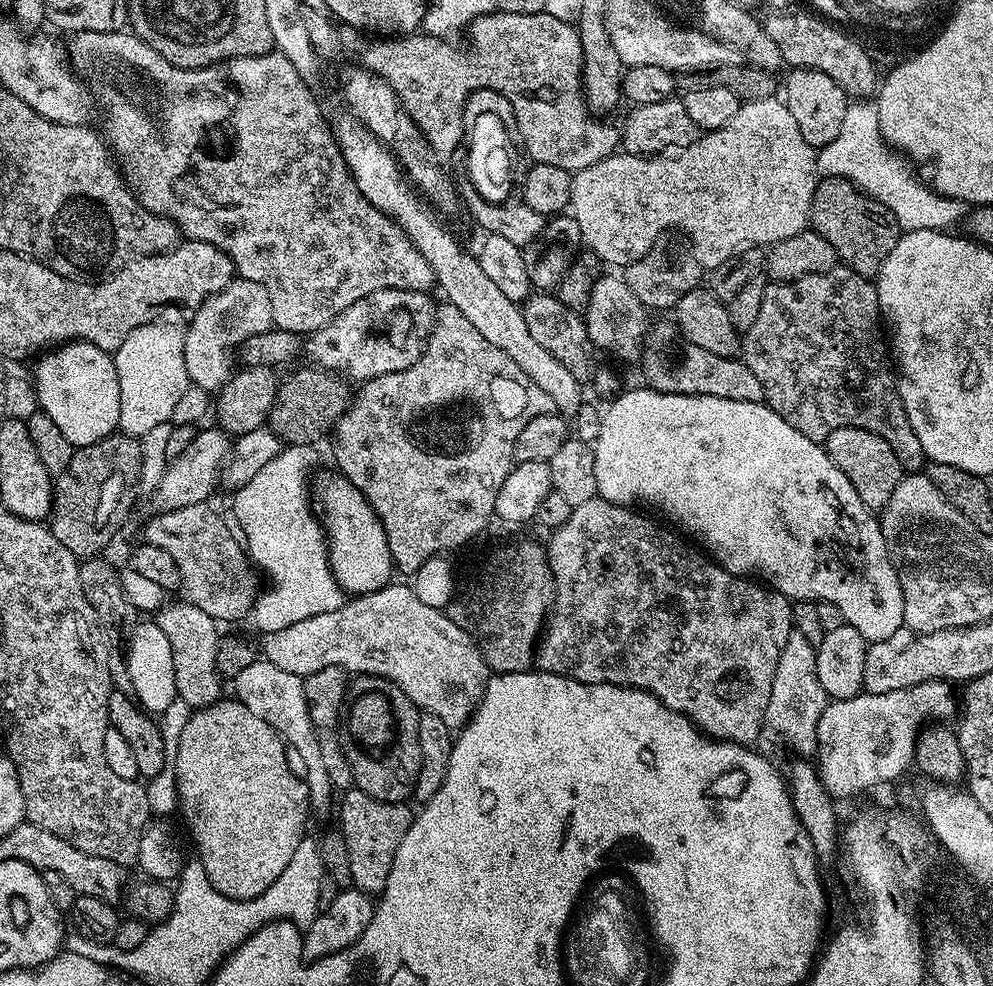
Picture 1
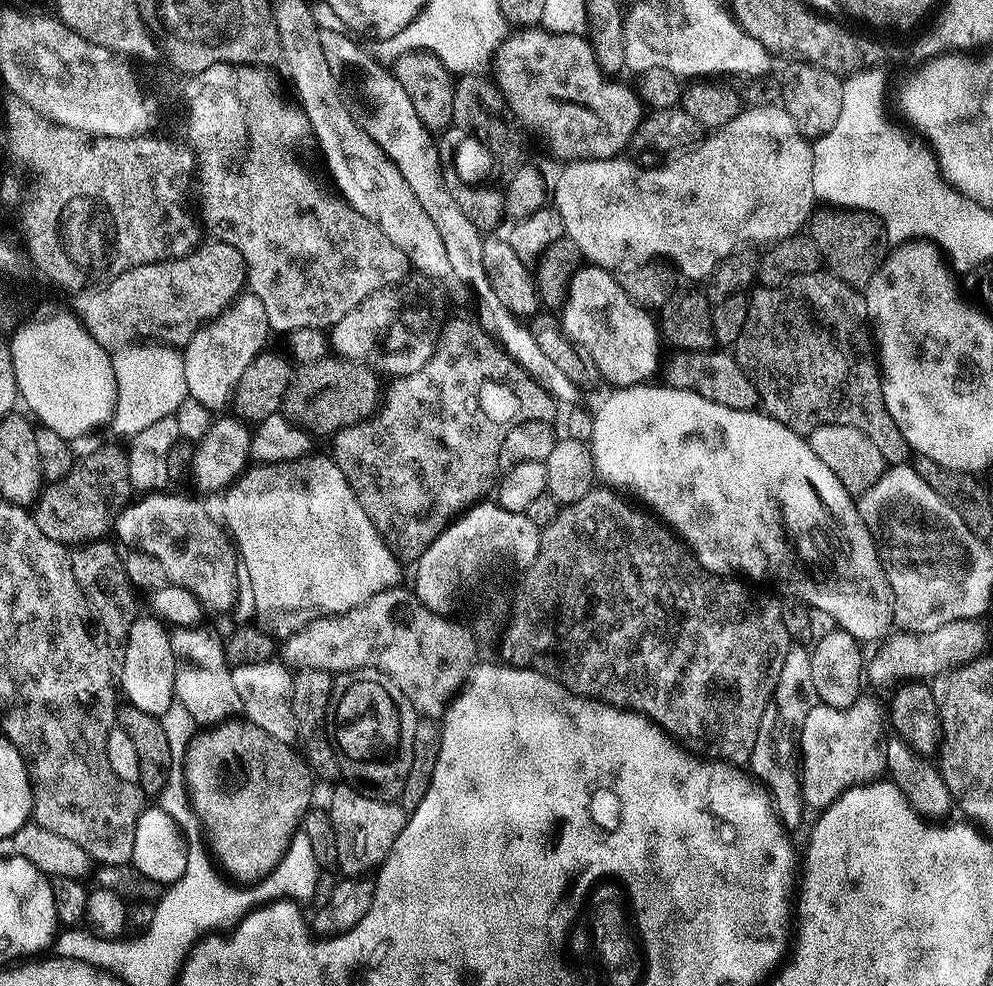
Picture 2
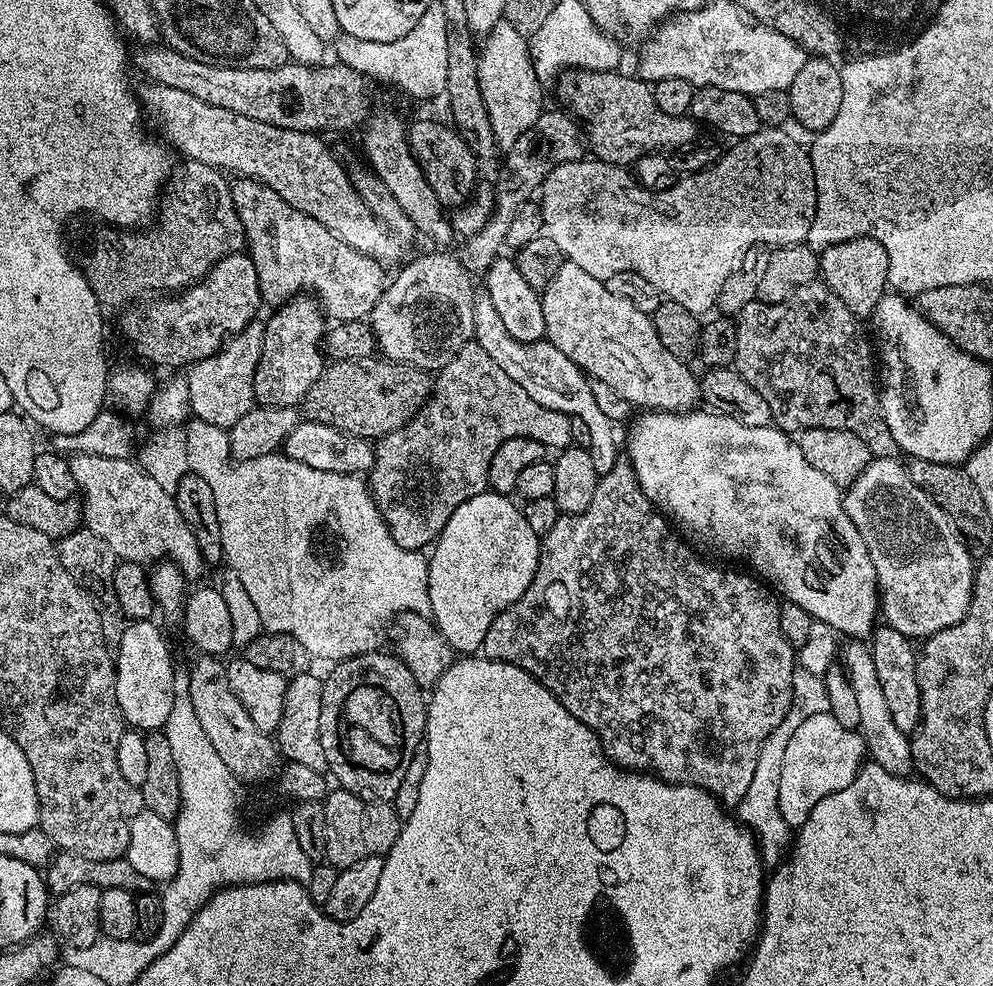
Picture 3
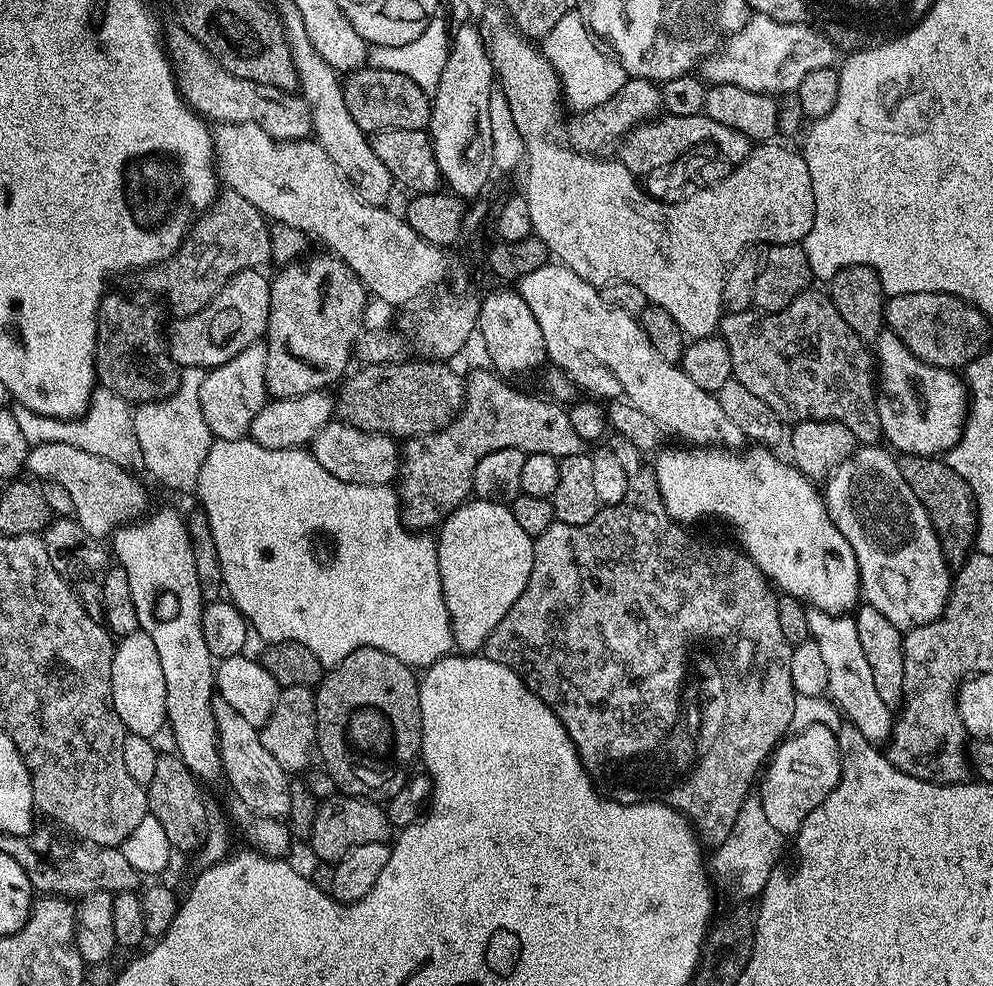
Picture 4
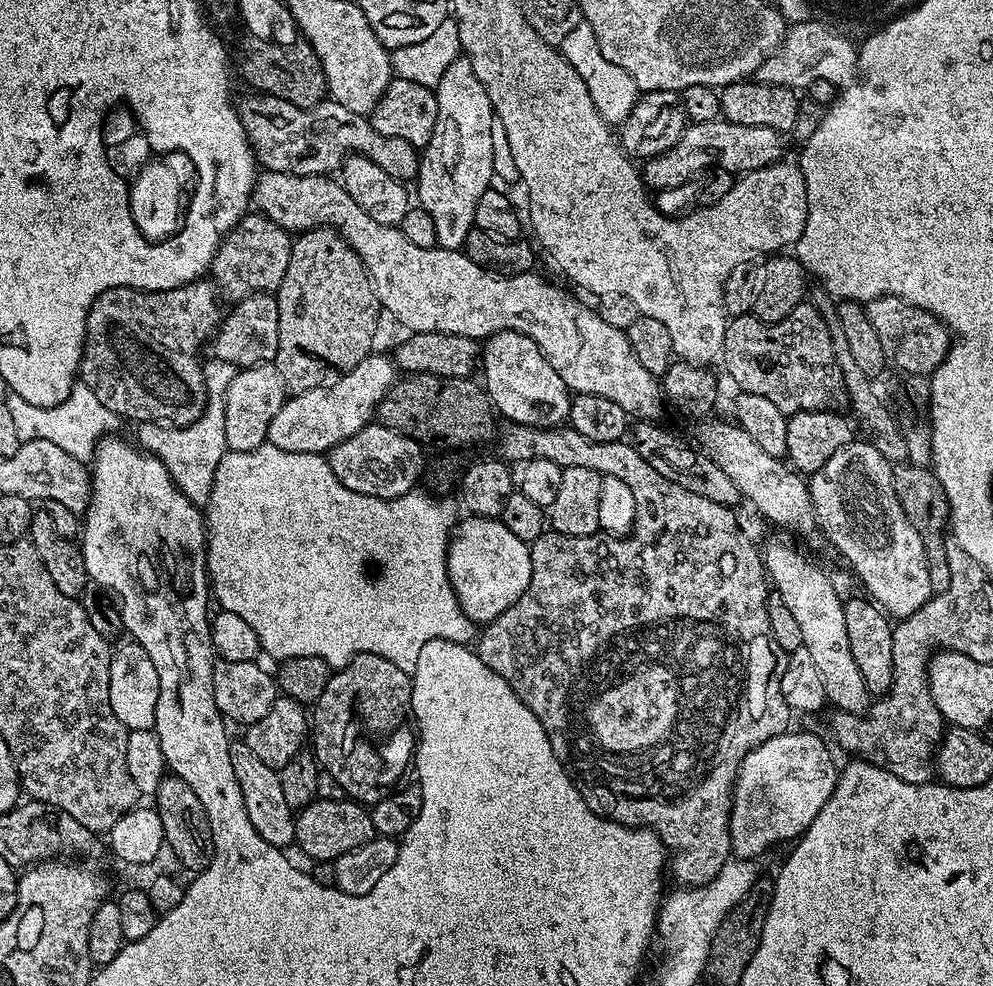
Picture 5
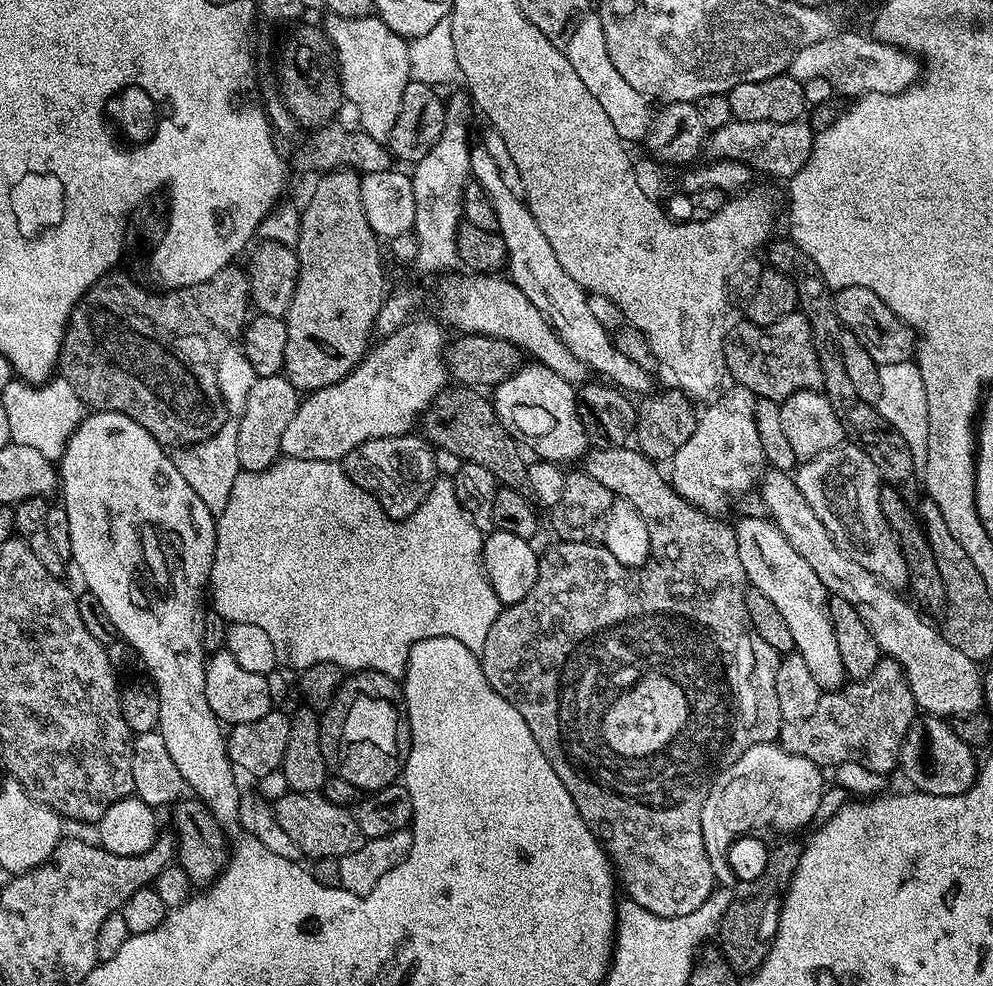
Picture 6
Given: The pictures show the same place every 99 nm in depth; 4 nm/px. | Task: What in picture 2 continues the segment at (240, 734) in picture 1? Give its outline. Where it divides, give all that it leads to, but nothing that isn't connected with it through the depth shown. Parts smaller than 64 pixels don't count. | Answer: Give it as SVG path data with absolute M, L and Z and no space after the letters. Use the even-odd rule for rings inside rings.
M233 718L209 727L207 730L197 731L195 738L190 745L190 751L184 758L184 781L188 787L188 797L192 803L192 809L196 811L196 817L200 819L203 839L206 841L206 847L212 853L213 860L222 869L225 877L239 882L241 885L248 886L253 882L264 879L268 873L274 870L274 866L284 856L284 851L288 849L288 842L296 835L301 827L304 815L313 807L312 801L312 780L314 781L314 772L308 764L292 749L291 743L274 738L266 734L266 730L259 728L257 724L248 723L244 718Z

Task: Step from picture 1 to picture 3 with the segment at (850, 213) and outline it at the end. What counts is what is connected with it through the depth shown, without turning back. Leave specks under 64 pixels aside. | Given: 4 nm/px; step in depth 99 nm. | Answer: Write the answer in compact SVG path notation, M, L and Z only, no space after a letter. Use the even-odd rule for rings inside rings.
M855 236L852 240L831 244L819 253L819 275L830 291L838 294L838 298L850 306L855 316L871 317L889 287L886 250L882 250L872 236Z

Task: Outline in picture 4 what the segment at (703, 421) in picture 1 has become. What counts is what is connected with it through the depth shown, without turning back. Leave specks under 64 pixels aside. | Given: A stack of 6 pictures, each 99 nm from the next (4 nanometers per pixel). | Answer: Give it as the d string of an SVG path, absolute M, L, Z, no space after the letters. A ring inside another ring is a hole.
M719 446L676 447L680 448L668 448L657 458L657 460L654 460L658 488L661 492L661 497L664 500L665 508L669 512L672 521L675 521L679 525L692 526L692 523L694 523L695 520L700 520L703 516L713 516L716 520L725 520L725 522L736 531L736 536L740 539L738 544L742 551L755 562L760 573L763 574L763 576L768 577L769 581L771 581L781 593L794 596L805 605L813 608L820 608L824 612L848 614L857 607L862 593L860 591L860 570L854 556L854 550L850 546L850 542L846 542L842 530L838 530L838 526L834 526L834 522L828 513L828 506L824 502L821 489L817 487L813 481L801 474L801 472L791 463L785 462L785 464L783 464L783 462L772 453L775 451L769 450L764 446L749 447L750 450L745 456L739 456L741 454L739 451L725 450Z

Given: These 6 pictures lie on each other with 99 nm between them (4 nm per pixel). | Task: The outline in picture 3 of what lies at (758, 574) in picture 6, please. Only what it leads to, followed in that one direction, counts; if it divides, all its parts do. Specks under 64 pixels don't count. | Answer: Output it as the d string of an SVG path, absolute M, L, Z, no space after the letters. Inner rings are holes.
M848 642L843 645L842 667L848 675L850 686L854 686L854 699L858 701L858 732L864 738L867 748L867 755L882 770L890 770L890 774L895 776L913 775L912 766L912 741L909 733L898 730L890 718L890 709L886 703L886 697L882 694L882 685L878 682L878 674L874 670L874 658L871 647L864 642ZM848 644L848 645L846 645Z

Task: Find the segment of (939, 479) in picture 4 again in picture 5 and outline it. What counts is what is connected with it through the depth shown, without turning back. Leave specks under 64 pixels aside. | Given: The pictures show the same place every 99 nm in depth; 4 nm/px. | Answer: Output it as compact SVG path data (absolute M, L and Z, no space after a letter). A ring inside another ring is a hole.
M905 462L893 467L892 477L898 502L902 502L902 510L906 510L910 522L918 530L924 543L933 593L944 592L946 586L950 586L950 562L946 562L946 529L950 524L950 513L946 494L931 467L923 468Z

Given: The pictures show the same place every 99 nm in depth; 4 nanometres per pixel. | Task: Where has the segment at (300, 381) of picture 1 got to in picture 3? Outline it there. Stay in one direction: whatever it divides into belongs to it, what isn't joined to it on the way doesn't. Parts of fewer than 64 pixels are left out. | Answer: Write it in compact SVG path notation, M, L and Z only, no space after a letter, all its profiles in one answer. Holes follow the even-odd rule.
M370 355L358 359L331 361L325 365L323 373L310 386L300 403L303 417L323 425L334 426L339 432L350 436L360 436L367 440L377 440L400 429L406 421L416 415L417 410L431 395L432 380L424 369L411 367L408 364L386 360Z

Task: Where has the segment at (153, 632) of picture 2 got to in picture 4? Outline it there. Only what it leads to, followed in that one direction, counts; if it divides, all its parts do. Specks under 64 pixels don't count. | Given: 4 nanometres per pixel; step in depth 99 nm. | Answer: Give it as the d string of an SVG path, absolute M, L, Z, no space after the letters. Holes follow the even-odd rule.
M132 632L121 637L115 645L111 662L111 696L115 713L131 735L153 739L163 727L165 729L166 682L158 650L145 632Z

